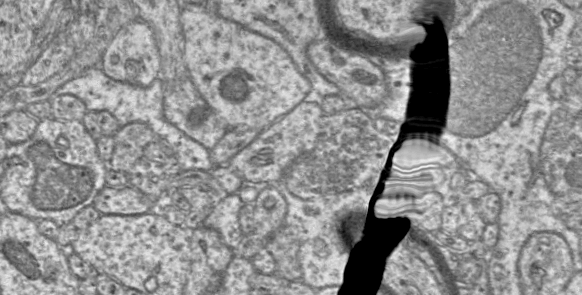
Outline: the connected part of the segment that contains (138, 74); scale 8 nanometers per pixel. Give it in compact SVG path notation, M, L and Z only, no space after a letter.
M141 20L123 26L105 50L100 68L115 81L138 87L150 86L160 76L160 54L152 28Z

